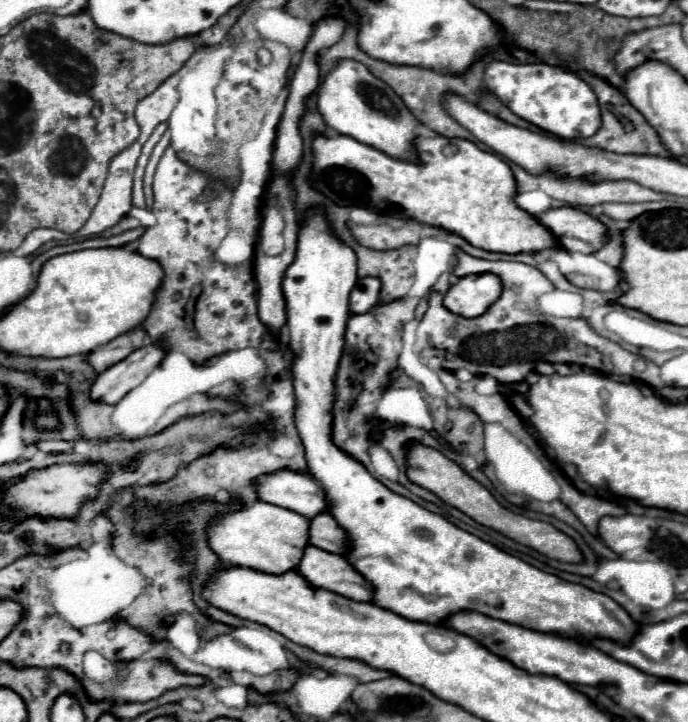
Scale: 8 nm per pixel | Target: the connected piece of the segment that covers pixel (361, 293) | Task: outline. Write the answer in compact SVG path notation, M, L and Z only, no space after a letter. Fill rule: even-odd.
M366 276L366 280L358 280L350 294L350 310L356 314L362 314L362 312L368 312L372 306L376 306L378 288L382 288L382 284L378 284L374 276Z

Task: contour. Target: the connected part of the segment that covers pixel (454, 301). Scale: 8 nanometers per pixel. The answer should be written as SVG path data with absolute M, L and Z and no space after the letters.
M472 274L460 278L444 296L444 306L464 318L476 318L498 300L502 294L502 280L494 274Z

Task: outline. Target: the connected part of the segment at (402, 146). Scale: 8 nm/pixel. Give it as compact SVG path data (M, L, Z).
M342 60L334 66L334 70L318 88L318 112L334 132L354 136L354 140L362 144L374 144L374 148L382 148L382 152L386 152L388 156L398 156L398 160L418 160L418 156L414 156L414 140L420 136L418 128L422 124L418 124L418 118L406 108L406 104L402 104L402 98L388 84L370 74L364 64L358 64L354 60Z

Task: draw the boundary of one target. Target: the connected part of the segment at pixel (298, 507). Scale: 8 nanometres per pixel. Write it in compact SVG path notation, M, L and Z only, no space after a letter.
M278 470L258 478L258 498L262 502L294 510L306 518L314 512L326 512L326 500L318 492L318 484L308 474Z

